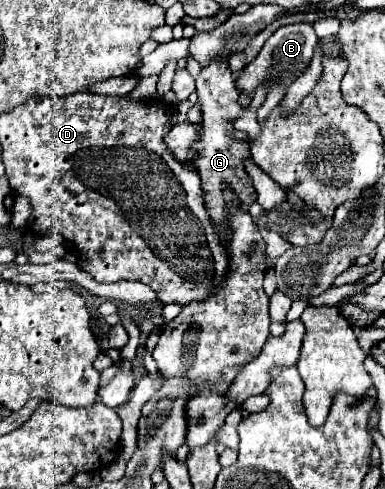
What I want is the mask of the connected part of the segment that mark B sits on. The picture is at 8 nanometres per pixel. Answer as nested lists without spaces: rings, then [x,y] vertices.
[[[293,23],[293,25],[283,25],[279,27],[263,45],[261,53],[255,57],[253,65],[249,63],[247,67],[243,67],[241,75],[235,81],[235,87],[239,93],[253,97],[253,93],[257,91],[257,87],[263,83],[265,91],[269,93],[273,89],[273,85],[283,85],[283,89],[291,87],[291,83],[299,77],[295,71],[305,69],[309,65],[309,61],[315,55],[315,47],[317,47],[317,37],[315,31],[311,29],[309,23]]]

